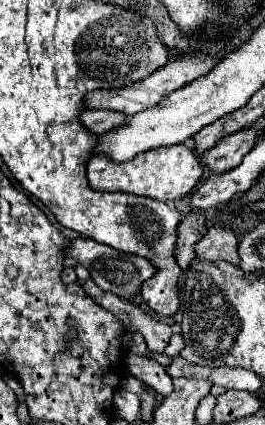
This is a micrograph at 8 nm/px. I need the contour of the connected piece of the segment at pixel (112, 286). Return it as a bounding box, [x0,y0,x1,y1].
[66,239,156,299]

